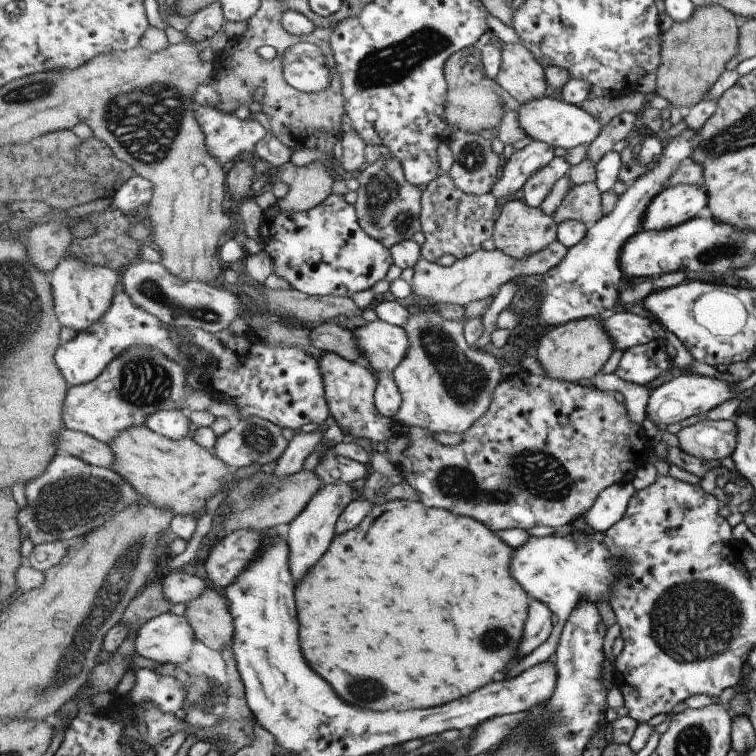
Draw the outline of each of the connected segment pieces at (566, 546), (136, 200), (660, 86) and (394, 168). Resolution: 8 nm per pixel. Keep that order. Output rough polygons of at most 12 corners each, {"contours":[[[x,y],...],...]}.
{"contours":[[[602,536],[531,537],[515,578],[557,616],[553,634],[504,680],[554,653],[581,602],[629,576]],[[135,175],[117,188],[113,204],[125,212],[149,205],[156,186]],[[715,4],[664,32],[655,93],[683,113],[737,56]],[[381,157],[356,174],[367,234],[391,248],[422,232],[424,190]]]}

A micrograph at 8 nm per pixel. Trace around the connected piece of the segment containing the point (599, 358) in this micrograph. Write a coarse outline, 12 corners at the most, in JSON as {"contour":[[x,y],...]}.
{"contour":[[598,318],[538,336],[547,376],[577,383],[601,374],[613,339]]}

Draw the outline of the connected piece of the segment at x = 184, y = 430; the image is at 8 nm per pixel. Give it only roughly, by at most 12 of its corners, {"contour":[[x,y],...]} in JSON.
{"contour":[[159,410],[145,425],[175,440],[193,434],[186,410]]}

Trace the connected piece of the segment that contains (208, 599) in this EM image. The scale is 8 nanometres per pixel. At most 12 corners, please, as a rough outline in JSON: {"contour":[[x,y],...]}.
{"contour":[[215,586],[185,603],[185,618],[213,650],[233,645],[236,626]]}

